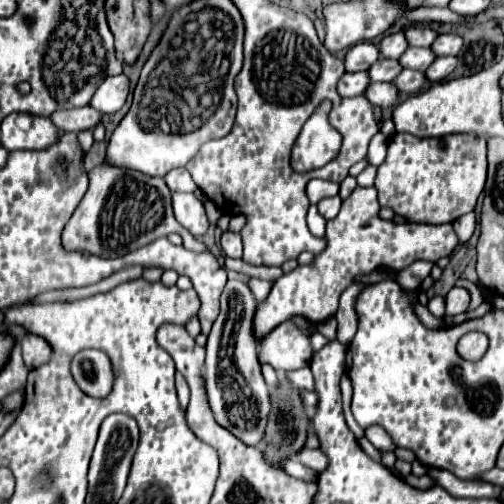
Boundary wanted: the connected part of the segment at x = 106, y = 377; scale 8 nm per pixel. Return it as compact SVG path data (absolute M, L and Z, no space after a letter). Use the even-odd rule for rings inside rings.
M82 349L70 361L70 373L78 387L88 395L102 397L110 393L112 371L108 359L98 359L98 349Z

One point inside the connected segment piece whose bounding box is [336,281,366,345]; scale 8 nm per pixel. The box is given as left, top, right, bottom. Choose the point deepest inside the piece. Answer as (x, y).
(347, 317)

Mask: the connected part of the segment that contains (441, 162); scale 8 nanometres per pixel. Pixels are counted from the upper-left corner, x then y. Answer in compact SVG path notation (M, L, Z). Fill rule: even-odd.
M394 133L388 143L388 157L378 167L376 191L382 207L390 207L396 215L412 223L452 223L454 219L474 211L478 195L486 181L486 141L478 135L446 135L446 137L414 137L410 133Z

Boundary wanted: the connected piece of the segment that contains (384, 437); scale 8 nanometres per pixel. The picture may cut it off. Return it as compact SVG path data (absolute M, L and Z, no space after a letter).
M368 427L366 429L366 439L380 451L394 451L394 443L390 439L390 435L382 429L382 427Z

